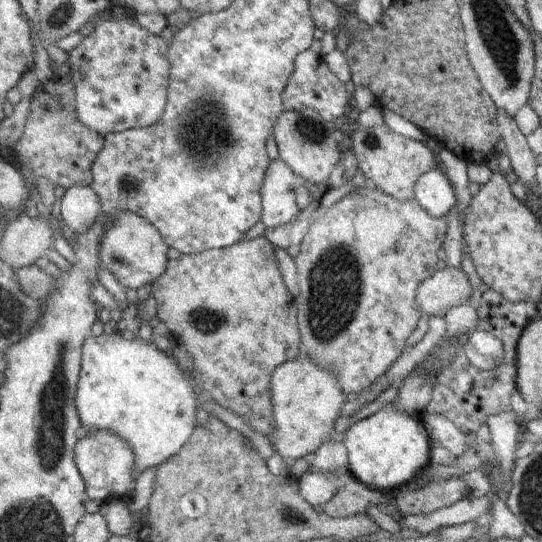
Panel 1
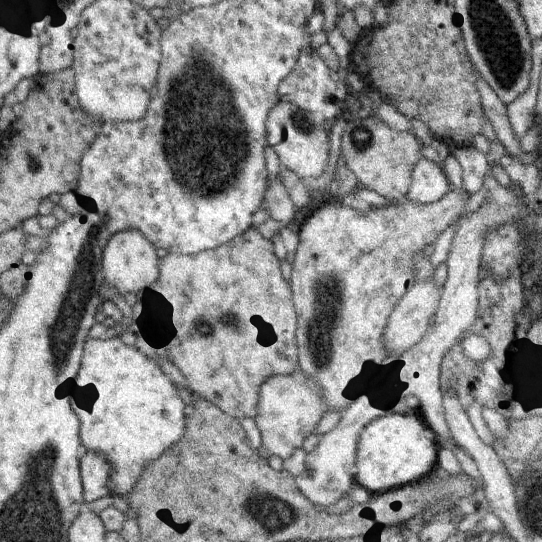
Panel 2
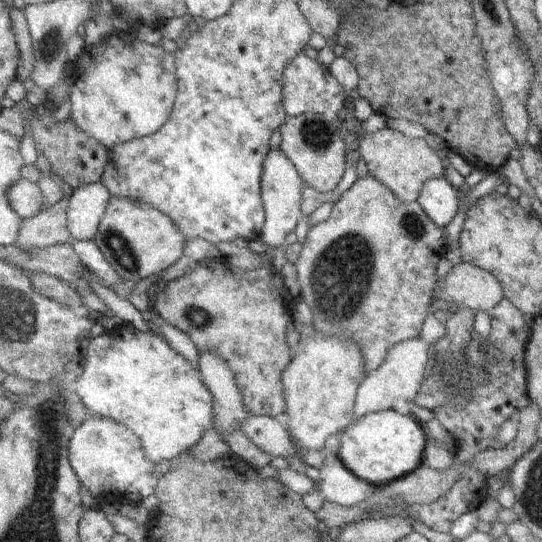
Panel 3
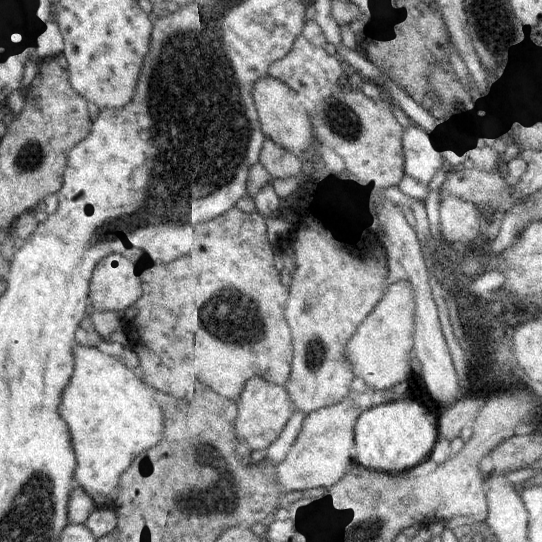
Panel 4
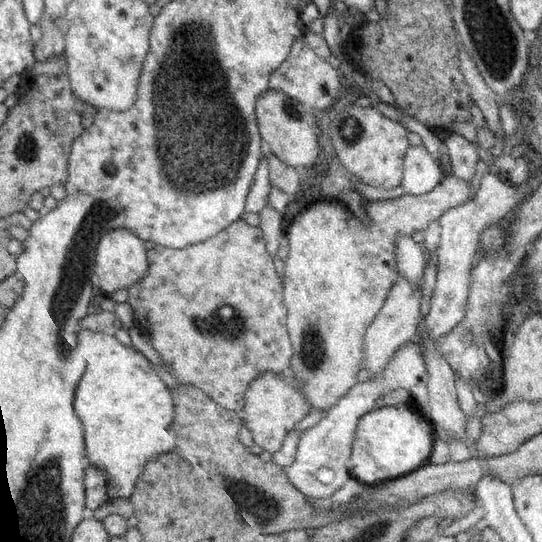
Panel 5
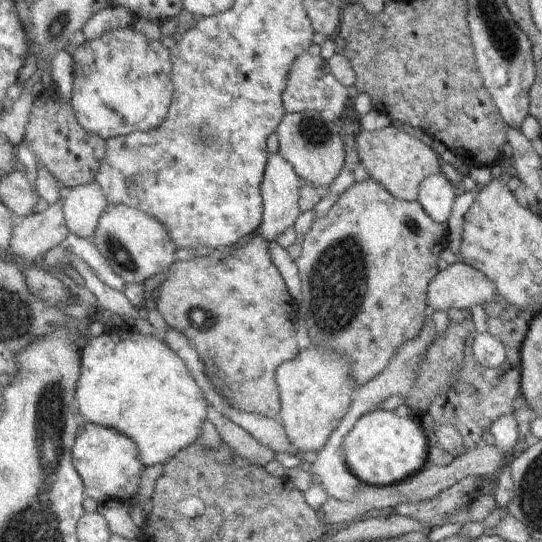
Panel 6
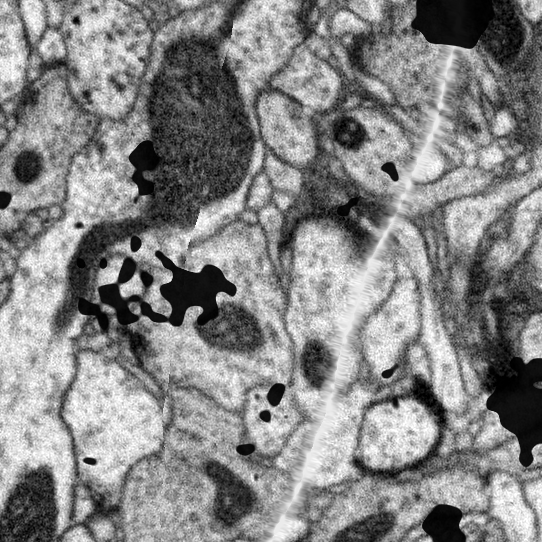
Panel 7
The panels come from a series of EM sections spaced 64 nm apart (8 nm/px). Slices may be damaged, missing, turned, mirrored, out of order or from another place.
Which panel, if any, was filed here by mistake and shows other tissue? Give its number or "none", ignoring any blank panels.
none

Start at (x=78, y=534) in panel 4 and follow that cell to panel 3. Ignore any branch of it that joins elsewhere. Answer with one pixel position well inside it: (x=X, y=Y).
(x=97, y=531)

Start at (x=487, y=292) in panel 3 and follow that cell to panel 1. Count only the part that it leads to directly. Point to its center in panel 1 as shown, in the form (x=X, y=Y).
(x=442, y=292)

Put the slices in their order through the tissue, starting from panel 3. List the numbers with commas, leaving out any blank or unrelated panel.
3, 6, 1, 2, 5, 7, 4

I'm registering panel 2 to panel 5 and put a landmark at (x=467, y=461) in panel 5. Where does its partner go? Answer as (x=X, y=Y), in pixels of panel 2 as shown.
(x=473, y=468)

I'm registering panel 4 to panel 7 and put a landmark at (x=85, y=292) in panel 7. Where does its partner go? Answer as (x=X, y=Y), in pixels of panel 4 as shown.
(x=87, y=289)

